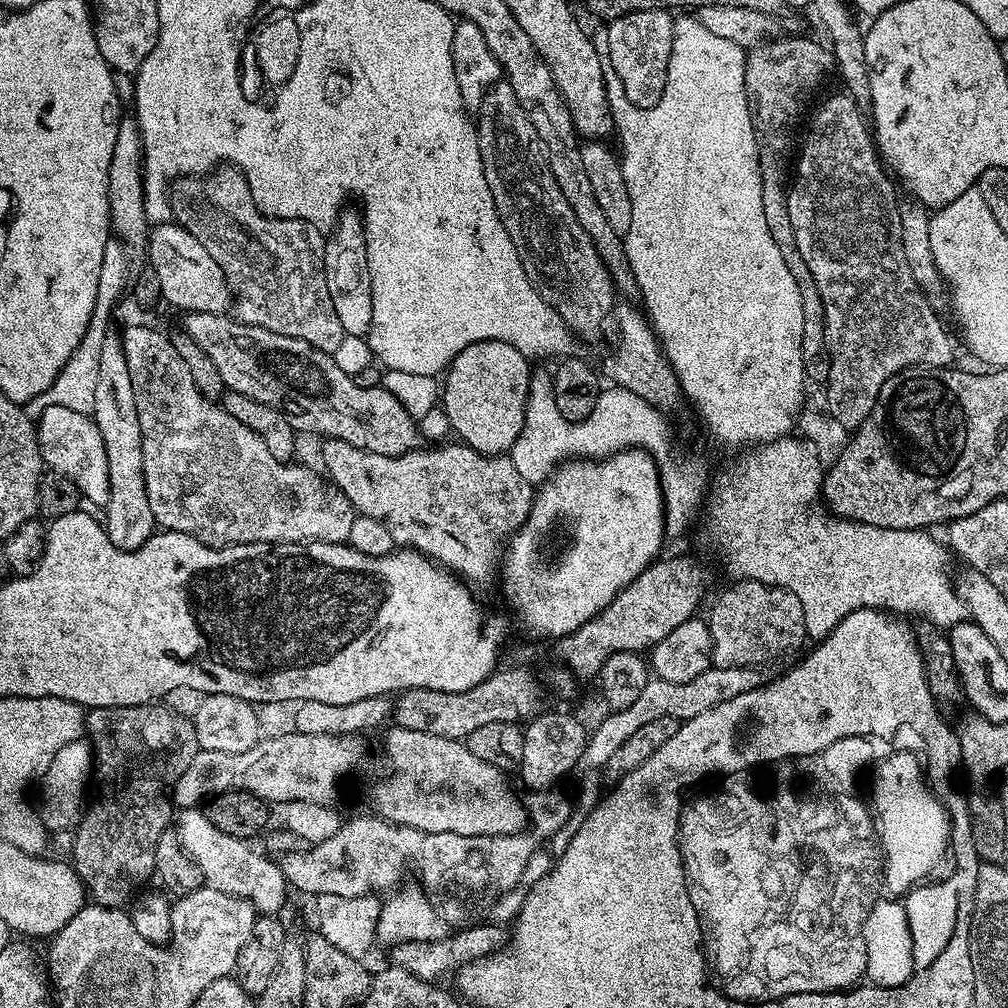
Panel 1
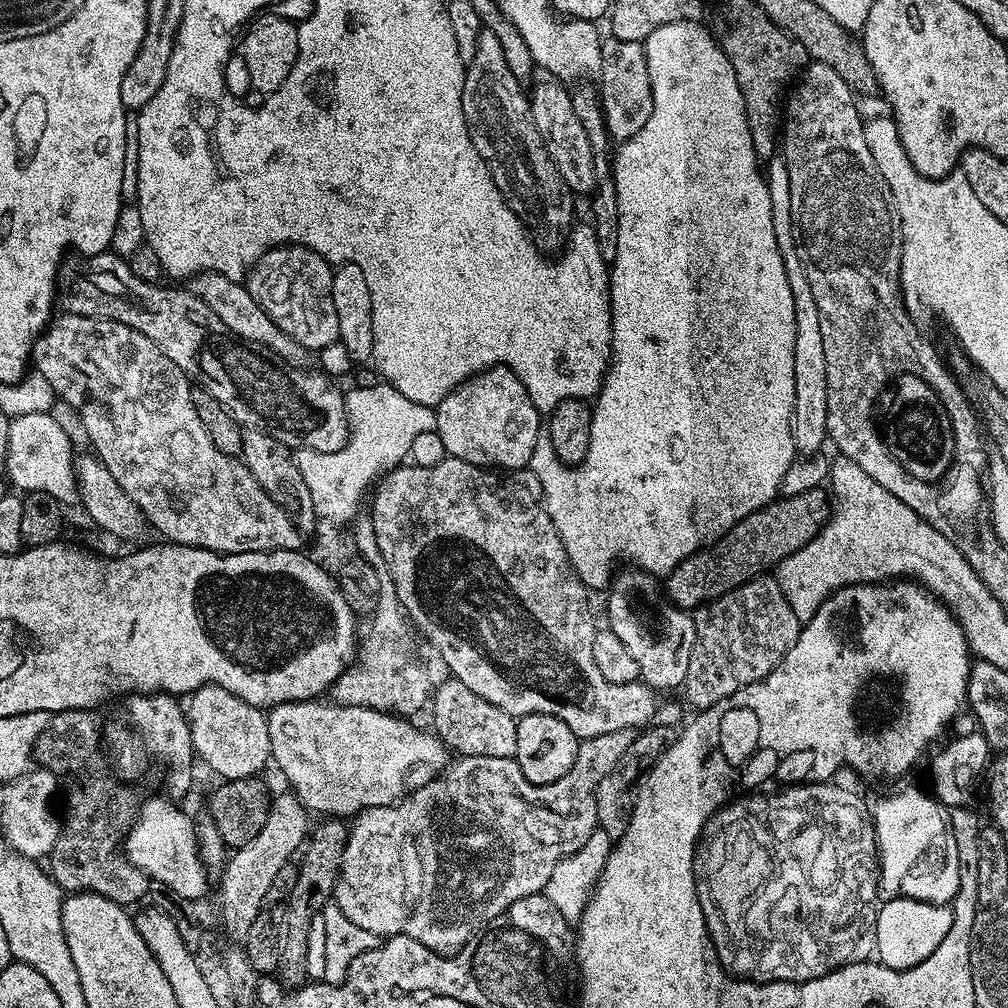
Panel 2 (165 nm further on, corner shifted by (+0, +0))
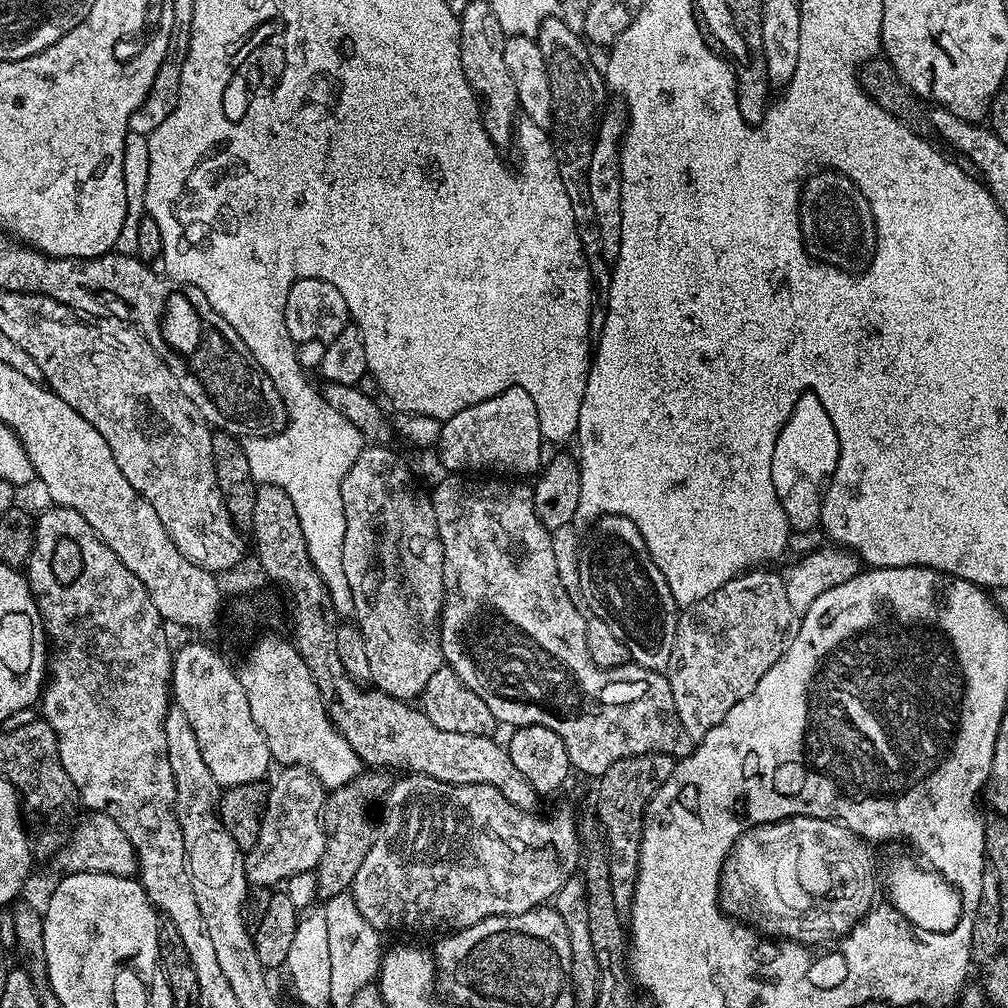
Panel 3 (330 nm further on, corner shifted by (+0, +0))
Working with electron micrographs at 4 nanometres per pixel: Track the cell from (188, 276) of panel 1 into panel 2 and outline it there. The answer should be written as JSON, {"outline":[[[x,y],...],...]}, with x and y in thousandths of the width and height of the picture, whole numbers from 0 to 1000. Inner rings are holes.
{"outline":[[[199,272],[189,279],[188,289],[197,298],[204,300],[204,304],[208,304],[208,308],[212,308],[212,312],[216,312],[216,315],[220,315],[222,322],[239,337],[265,347],[275,358],[281,359],[283,362],[305,362],[304,359],[308,353],[307,346],[292,339],[292,335],[288,335],[280,327],[276,327],[276,323],[264,312],[264,308],[260,308],[257,300],[246,291],[246,287],[241,281],[223,274]]]}

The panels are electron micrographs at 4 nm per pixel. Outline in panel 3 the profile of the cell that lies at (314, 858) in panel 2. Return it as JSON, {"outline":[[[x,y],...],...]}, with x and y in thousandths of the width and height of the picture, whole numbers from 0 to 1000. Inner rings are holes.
{"outline":[[[361,764],[343,780],[328,783],[324,787],[319,807],[321,842],[319,851],[312,862],[314,871],[314,890],[318,894],[322,895],[331,891],[333,887],[346,884],[355,867],[355,862],[363,852],[363,847],[367,847],[367,839],[371,835],[375,820],[368,798],[372,794],[374,797],[389,781],[390,771],[385,770],[388,769],[381,764]]]}

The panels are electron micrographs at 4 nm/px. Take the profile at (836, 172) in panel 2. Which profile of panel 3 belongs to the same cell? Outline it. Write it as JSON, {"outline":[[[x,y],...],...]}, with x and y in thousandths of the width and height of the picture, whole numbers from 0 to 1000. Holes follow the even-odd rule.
{"outline":[[[810,169],[797,180],[794,188],[794,227],[798,247],[806,253],[807,258],[813,258],[816,262],[837,264],[840,263],[840,258],[845,258],[848,254],[860,255],[869,245],[869,221],[865,216],[865,205],[847,185],[847,181],[834,171]]]}

